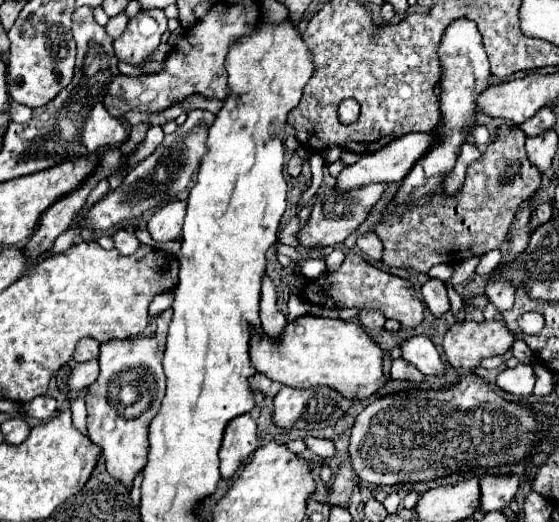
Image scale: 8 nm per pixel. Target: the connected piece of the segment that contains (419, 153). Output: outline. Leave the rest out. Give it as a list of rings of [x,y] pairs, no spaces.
[[[407,133],[399,139],[395,139],[391,145],[379,149],[377,153],[371,155],[363,155],[355,165],[345,167],[335,183],[335,191],[349,191],[349,189],[357,189],[369,183],[391,183],[391,181],[401,181],[409,169],[415,165],[415,161],[419,157],[423,157],[429,149],[429,145],[433,143],[433,133]]]

